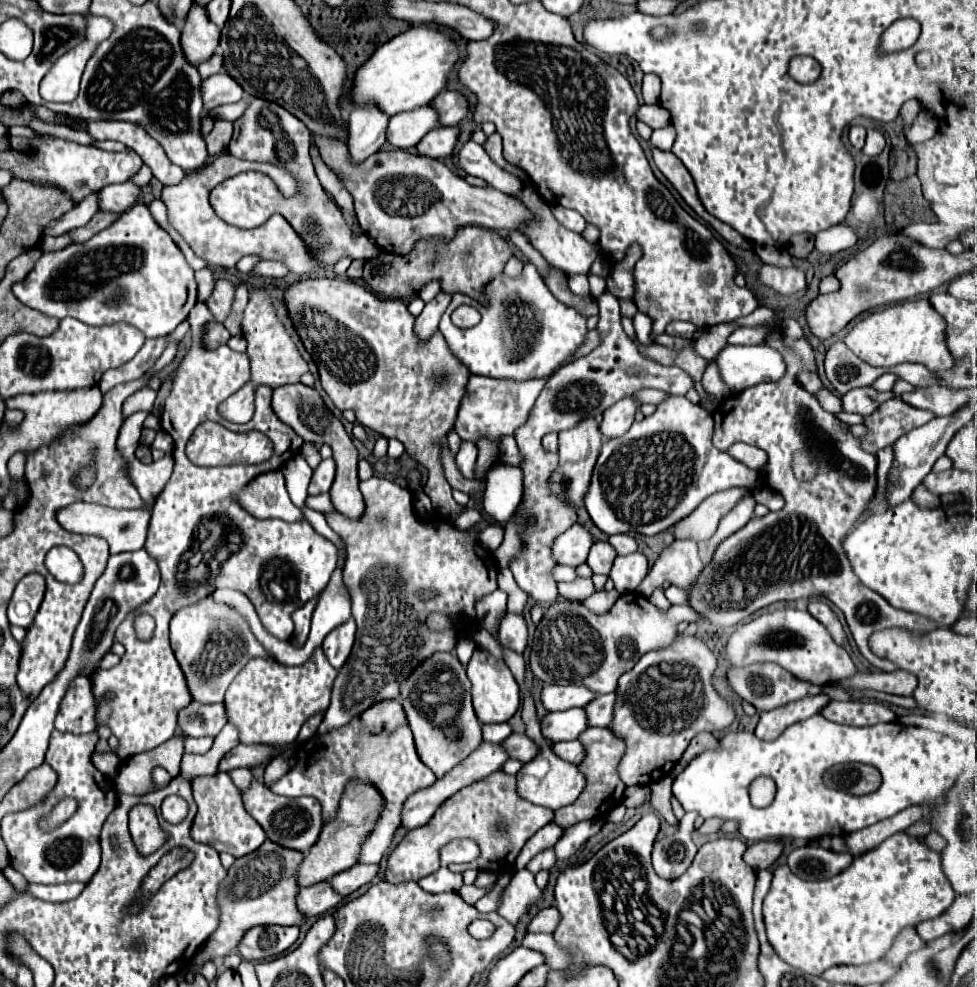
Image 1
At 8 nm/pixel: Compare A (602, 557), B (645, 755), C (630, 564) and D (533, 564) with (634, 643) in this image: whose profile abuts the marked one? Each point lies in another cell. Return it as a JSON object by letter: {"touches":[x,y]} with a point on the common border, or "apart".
{"A":"apart","B":{"touches":[640,657]},"C":{"touches":[628,592]},"D":{"touches":[552,603]}}

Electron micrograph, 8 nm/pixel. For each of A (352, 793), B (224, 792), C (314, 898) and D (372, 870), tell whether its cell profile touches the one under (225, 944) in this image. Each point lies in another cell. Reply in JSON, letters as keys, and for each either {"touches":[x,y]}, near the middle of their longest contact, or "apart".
{"A":{"touches":[298,869]},"B":{"touches":[253,850]},"C":{"touches":[297,904]},"D":"apart"}

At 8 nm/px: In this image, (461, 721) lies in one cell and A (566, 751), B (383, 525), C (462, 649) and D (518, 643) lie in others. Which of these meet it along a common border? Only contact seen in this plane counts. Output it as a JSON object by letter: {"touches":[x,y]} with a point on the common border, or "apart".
{"A":"apart","B":{"touches":[417,666]},"C":{"touches":[458,659]},"D":"apart"}

